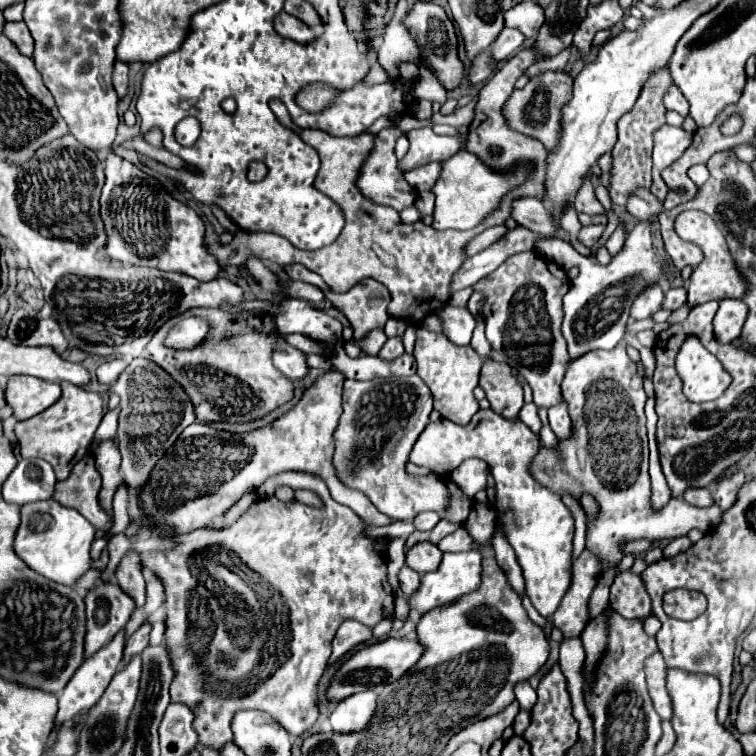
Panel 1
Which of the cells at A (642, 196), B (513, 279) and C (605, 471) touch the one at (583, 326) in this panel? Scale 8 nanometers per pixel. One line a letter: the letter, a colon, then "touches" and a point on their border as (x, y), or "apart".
A: touches (646, 219)
B: touches (562, 322)
C: touches (596, 350)

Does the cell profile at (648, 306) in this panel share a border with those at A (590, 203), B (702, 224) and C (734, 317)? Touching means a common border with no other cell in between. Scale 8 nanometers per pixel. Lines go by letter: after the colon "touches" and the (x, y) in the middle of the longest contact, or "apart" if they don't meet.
A: apart
B: apart
C: apart

